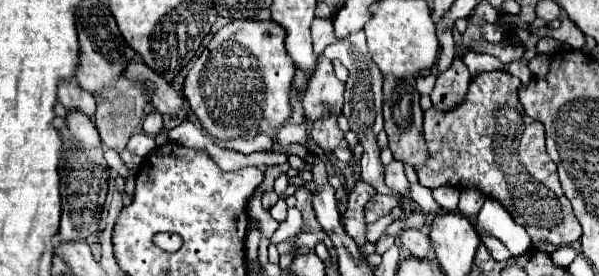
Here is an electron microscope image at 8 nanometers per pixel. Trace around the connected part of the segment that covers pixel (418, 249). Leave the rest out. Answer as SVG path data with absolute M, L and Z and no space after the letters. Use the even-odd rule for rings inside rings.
M404 229L400 234L400 238L402 240L402 246L406 248L406 252L408 252L412 258L418 258L418 260L430 258L430 254L432 254L430 238L428 238L424 232Z

